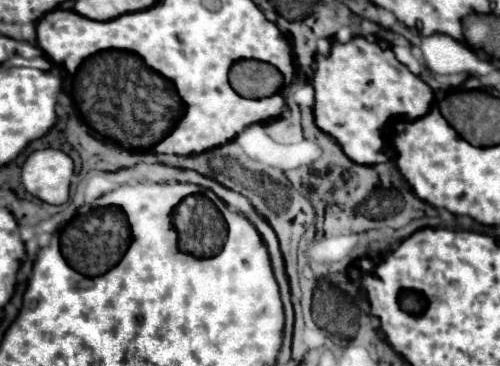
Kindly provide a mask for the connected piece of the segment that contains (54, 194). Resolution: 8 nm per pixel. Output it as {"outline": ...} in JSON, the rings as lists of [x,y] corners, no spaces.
{"outline":[[[44,148],[26,158],[20,180],[24,188],[42,202],[64,204],[68,200],[72,174],[74,164],[68,154],[62,150]]]}

